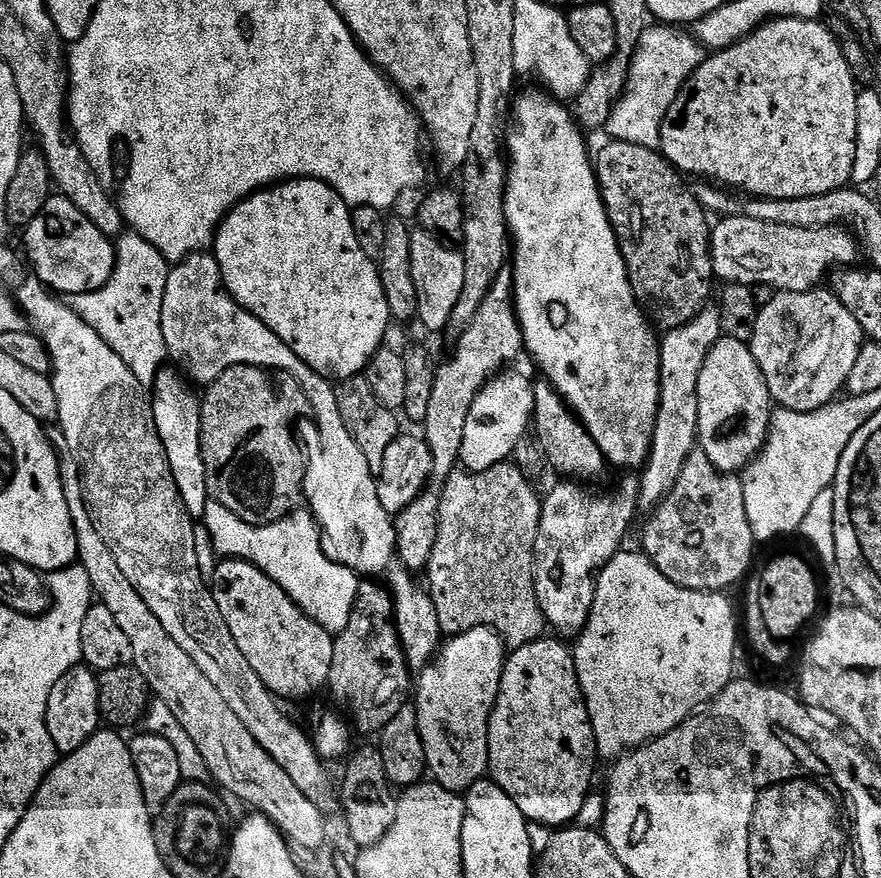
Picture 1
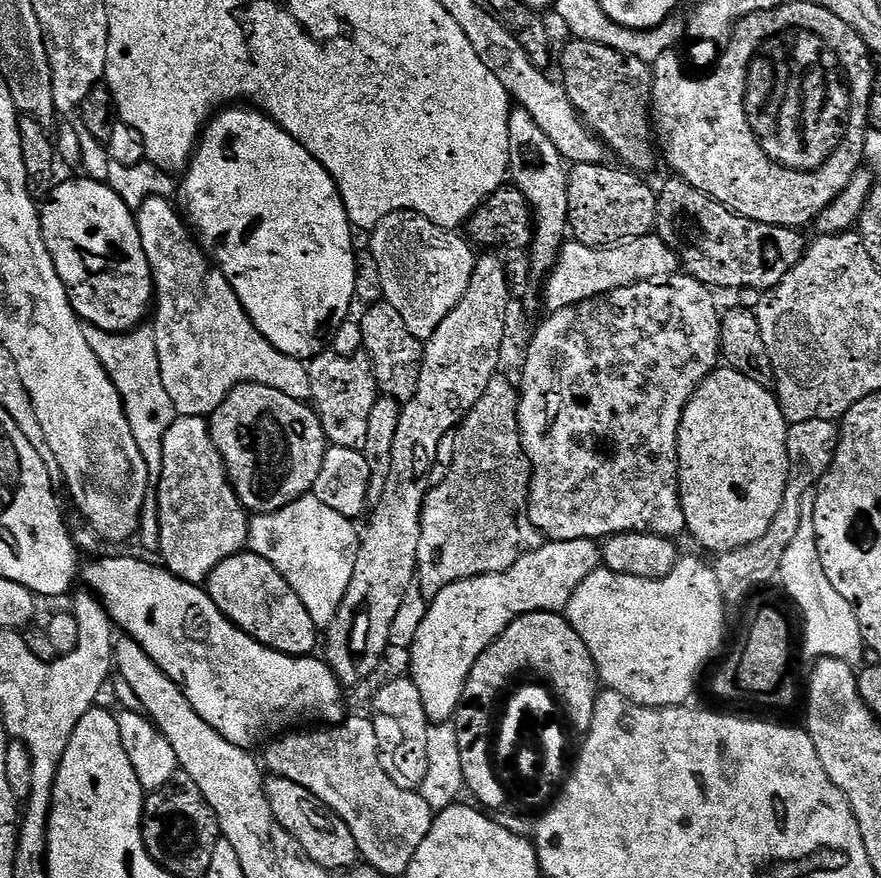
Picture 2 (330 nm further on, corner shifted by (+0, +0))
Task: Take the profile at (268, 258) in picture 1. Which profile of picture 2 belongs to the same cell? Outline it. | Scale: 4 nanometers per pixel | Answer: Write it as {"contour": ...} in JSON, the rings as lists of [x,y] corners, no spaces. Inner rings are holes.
{"contour":[[[228,106],[217,111],[204,125],[198,137],[196,150],[192,153],[191,161],[183,173],[182,179],[184,179],[184,184],[182,180],[178,188],[178,196],[179,199],[184,199],[185,209],[183,208],[183,211],[186,213],[187,223],[198,233],[199,243],[214,261],[216,267],[220,269],[220,273],[228,279],[234,294],[238,294],[238,302],[242,302],[242,306],[248,317],[254,322],[254,326],[282,354],[295,356],[296,359],[305,362],[319,356],[321,352],[325,351],[326,341],[339,328],[340,323],[349,319],[351,312],[348,311],[351,310],[352,304],[354,305],[356,300],[356,291],[354,290],[356,252],[354,247],[352,248],[354,229],[352,223],[348,221],[348,211],[342,202],[340,191],[332,175],[294,137],[286,134],[286,130],[279,128],[263,112],[252,106]]]}

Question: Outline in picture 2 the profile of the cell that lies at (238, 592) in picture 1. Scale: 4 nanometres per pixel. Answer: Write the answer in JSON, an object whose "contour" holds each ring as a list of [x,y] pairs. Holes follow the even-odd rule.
{"contour":[[[245,550],[218,562],[218,566],[214,566],[214,570],[208,575],[206,591],[210,594],[214,606],[222,610],[224,617],[231,624],[237,624],[246,634],[250,634],[259,644],[284,652],[287,656],[311,656],[317,651],[315,648],[318,629],[314,618],[310,618],[310,610],[302,606],[302,598],[294,594],[290,582],[286,582],[286,578],[282,578],[282,574],[278,574],[278,570],[274,570],[274,566],[266,562],[266,558],[254,554],[251,550]]]}

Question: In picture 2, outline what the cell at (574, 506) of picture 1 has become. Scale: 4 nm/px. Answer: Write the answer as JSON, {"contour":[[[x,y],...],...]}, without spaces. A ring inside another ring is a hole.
{"contour":[[[677,274],[659,282],[647,280],[631,284],[613,292],[590,298],[581,304],[566,306],[557,312],[548,312],[540,325],[535,325],[526,354],[526,366],[518,385],[520,394],[520,437],[532,463],[532,493],[528,499],[530,522],[549,541],[594,540],[603,541],[620,532],[641,531],[643,520],[648,520],[646,531],[655,536],[680,538],[685,535],[684,511],[680,505],[680,463],[676,457],[678,430],[682,414],[695,394],[696,388],[721,363],[720,320],[721,309],[716,309],[713,289],[698,282],[693,276]]]}

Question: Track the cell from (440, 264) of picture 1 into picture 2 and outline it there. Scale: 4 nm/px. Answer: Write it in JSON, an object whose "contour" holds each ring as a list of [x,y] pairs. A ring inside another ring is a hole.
{"contour":[[[392,212],[382,218],[379,226],[371,229],[370,236],[370,251],[374,262],[378,262],[378,274],[382,274],[384,300],[394,306],[398,314],[402,314],[402,322],[406,322],[406,330],[410,330],[414,338],[422,342],[429,340],[434,330],[438,330],[442,318],[446,318],[446,314],[450,314],[450,310],[462,302],[462,294],[466,294],[466,286],[470,286],[478,259],[473,245],[459,231],[438,226],[417,212]]]}

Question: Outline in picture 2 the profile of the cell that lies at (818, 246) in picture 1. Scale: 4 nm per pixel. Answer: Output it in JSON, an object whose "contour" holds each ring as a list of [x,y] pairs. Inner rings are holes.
{"contour":[[[655,234],[624,240],[607,248],[591,248],[575,242],[565,243],[556,260],[556,265],[548,273],[544,284],[544,304],[548,312],[557,312],[566,306],[586,302],[595,296],[625,288],[631,284],[641,284],[647,280],[659,282],[678,272],[676,252],[662,242]]]}

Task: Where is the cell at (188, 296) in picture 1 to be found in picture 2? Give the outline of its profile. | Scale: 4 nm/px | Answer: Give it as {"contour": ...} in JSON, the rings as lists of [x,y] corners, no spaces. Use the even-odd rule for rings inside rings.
{"contour":[[[162,196],[150,198],[138,209],[135,218],[142,238],[142,250],[146,250],[152,271],[154,316],[156,312],[154,338],[158,342],[162,386],[166,386],[166,394],[170,394],[170,402],[174,402],[177,413],[182,416],[211,417],[230,390],[234,390],[238,384],[270,386],[274,390],[282,390],[282,394],[290,394],[296,400],[311,401],[308,364],[295,356],[282,354],[258,331],[242,302],[238,302],[238,294],[234,294],[228,279],[220,273],[220,269],[190,231],[185,217],[178,208],[176,213],[172,203],[171,199]]]}

